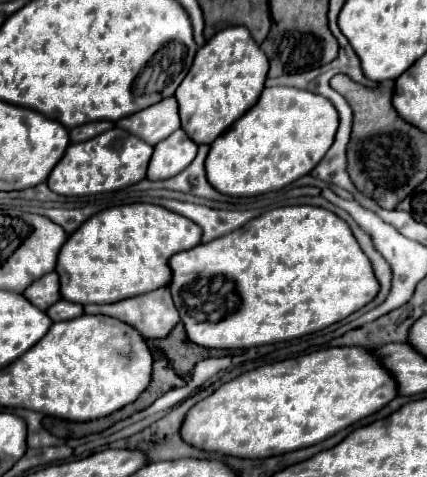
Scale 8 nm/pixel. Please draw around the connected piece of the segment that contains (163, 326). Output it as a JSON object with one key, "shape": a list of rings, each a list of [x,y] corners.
{"shape":[[[167,287],[109,305],[85,305],[85,313],[117,317],[133,325],[145,339],[163,339],[179,323],[179,313]]]}

